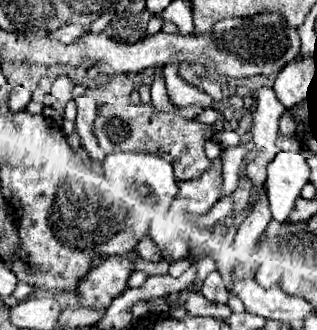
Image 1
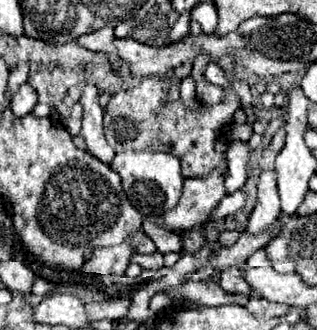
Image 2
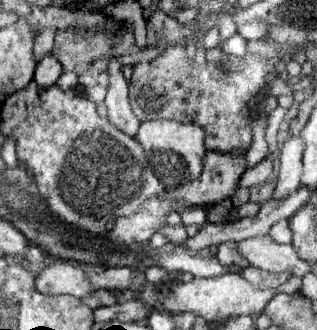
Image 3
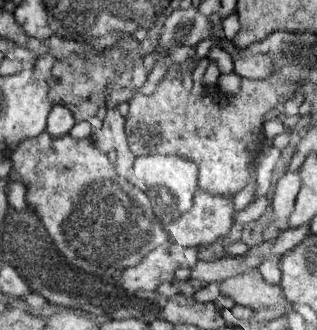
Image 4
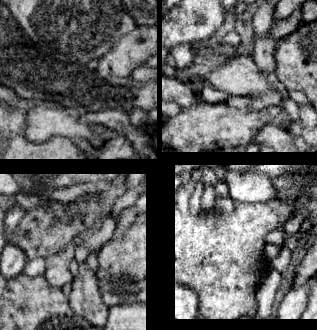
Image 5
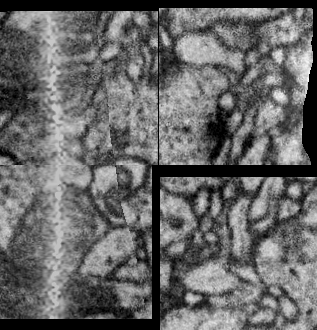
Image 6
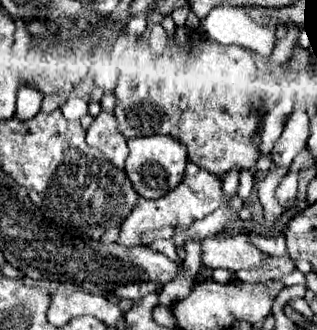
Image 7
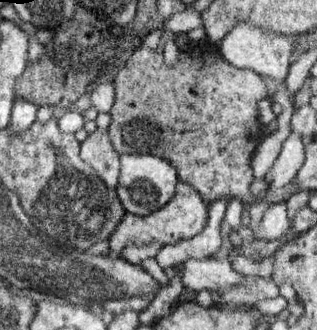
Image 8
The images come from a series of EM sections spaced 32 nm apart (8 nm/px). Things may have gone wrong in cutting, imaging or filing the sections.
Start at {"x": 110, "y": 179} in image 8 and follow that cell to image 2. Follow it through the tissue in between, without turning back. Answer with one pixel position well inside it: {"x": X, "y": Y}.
{"x": 94, "y": 136}

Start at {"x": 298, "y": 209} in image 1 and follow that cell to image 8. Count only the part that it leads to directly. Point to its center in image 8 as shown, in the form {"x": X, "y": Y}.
{"x": 306, "y": 218}

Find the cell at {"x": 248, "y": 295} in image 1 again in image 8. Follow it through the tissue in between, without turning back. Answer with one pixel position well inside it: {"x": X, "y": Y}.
{"x": 211, "y": 275}

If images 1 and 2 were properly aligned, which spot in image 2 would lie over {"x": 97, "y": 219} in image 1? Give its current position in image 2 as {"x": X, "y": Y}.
{"x": 89, "y": 213}

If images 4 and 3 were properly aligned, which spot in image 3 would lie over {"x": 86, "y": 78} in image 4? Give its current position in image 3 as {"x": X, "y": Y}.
{"x": 89, "y": 46}

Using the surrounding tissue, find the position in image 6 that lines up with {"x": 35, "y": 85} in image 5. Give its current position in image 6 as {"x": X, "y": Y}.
{"x": 21, "y": 311}

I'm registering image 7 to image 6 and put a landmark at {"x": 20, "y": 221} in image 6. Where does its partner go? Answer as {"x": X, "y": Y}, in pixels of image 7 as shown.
{"x": 51, "y": 175}

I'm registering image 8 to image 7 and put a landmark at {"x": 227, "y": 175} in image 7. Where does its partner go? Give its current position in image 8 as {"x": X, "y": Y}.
{"x": 218, "y": 197}

